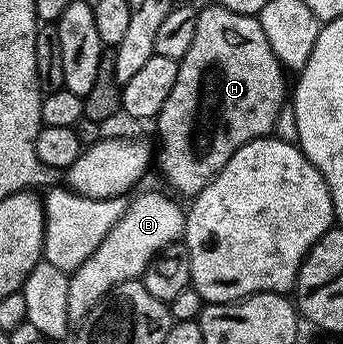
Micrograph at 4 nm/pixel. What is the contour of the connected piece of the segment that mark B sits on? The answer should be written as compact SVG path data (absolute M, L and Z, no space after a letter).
M144 192L141 196L135 196L131 197L122 216L100 239L91 256L69 275L66 294L69 321L79 322L86 319L90 310L94 310L96 303L104 299L114 285L143 277L151 260L167 244L175 244L183 237L186 212L171 200L171 195L168 197L160 192Z

